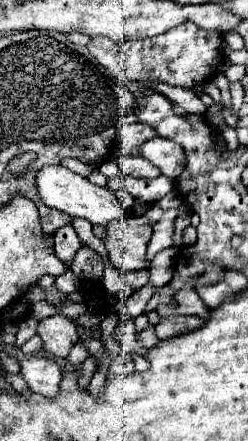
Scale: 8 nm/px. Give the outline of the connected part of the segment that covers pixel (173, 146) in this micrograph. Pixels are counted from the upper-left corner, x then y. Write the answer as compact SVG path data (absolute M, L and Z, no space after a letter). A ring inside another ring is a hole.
M156 136L148 142L144 142L140 148L142 148L142 156L146 160L150 160L152 164L156 164L164 176L178 178L182 174L182 170L186 166L186 154L184 154L182 146L178 146L176 142Z

